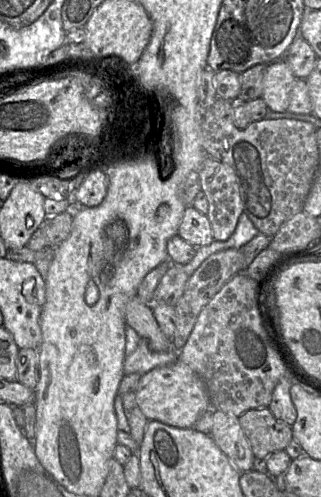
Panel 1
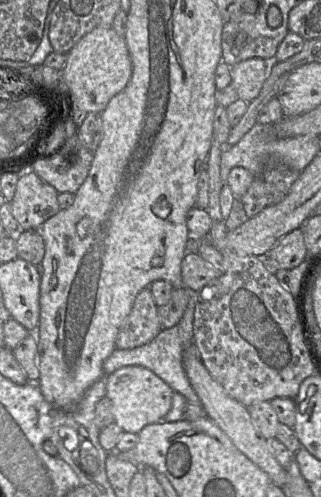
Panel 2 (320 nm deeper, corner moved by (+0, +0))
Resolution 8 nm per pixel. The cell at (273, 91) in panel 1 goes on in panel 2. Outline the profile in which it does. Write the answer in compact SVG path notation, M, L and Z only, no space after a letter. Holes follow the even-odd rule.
M251 58L231 67L231 79L239 99L250 103L260 93L268 77L270 62Z

